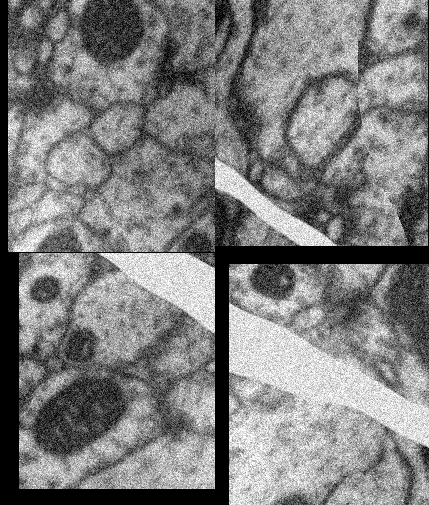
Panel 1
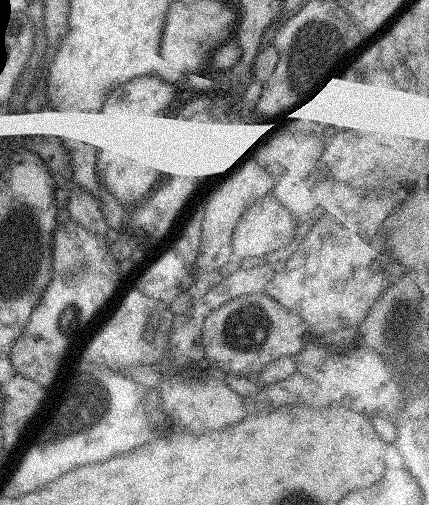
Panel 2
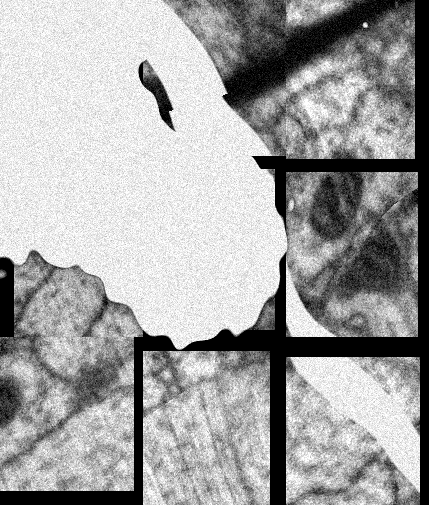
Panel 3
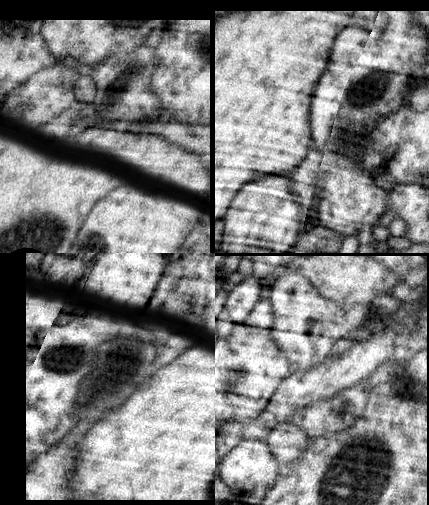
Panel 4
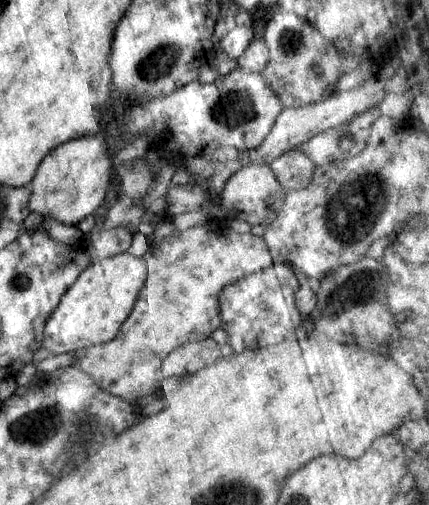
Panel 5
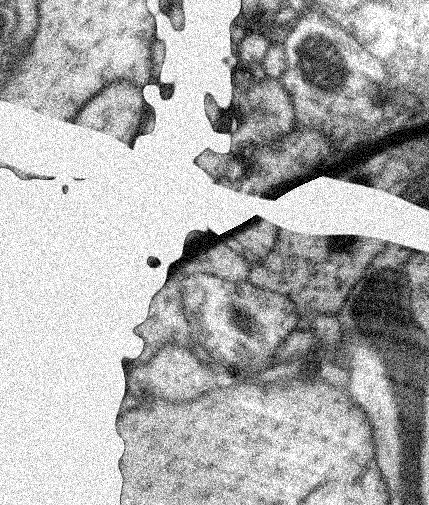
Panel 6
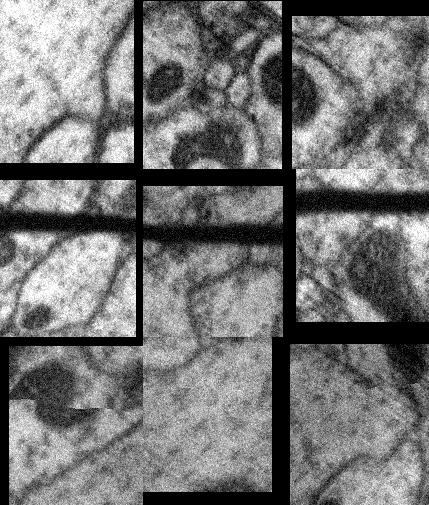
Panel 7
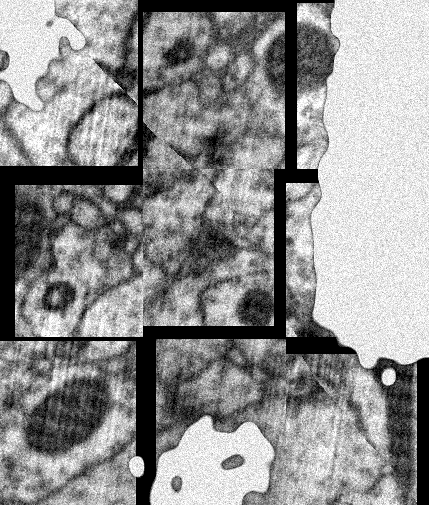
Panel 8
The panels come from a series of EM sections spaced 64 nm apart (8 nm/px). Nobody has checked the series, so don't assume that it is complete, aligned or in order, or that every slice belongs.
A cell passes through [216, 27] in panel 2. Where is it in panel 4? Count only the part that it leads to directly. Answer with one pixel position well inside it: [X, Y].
[369, 73]

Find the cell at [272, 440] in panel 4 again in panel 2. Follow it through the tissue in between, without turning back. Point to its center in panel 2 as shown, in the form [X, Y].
[291, 158]

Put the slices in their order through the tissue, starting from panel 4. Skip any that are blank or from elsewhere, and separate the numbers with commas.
4, 5, 3, 7, 6, 8, 1, 2

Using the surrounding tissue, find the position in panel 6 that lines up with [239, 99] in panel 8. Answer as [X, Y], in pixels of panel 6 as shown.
[272, 96]

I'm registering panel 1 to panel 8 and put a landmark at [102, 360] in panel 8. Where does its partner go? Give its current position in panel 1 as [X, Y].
[108, 364]

